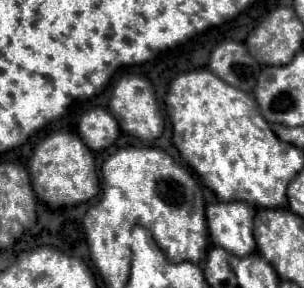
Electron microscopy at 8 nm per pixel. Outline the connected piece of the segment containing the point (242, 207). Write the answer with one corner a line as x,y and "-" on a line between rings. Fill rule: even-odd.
235,200
235,202
209,204
207,226
211,242
215,246
225,246
225,250
237,256
255,252
253,212
245,202

